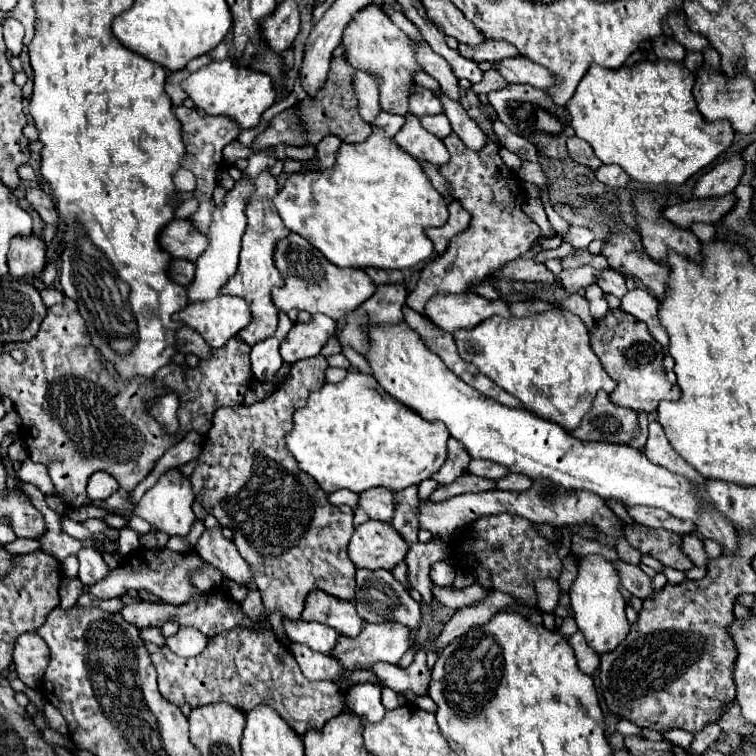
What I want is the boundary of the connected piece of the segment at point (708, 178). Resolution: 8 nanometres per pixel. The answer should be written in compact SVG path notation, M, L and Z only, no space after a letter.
M733 156L731 160L717 164L711 172L707 172L701 182L699 188L695 190L695 198L717 198L717 196L725 196L729 192L733 192L733 188L737 186L739 178L743 174L743 158L741 156Z

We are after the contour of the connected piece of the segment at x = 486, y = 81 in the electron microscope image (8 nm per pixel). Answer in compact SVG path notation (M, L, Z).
M487 70L483 74L483 80L479 84L471 86L471 92L475 92L475 94L489 94L491 90L499 90L499 88L505 88L505 86L509 86L509 84L501 80L497 70Z

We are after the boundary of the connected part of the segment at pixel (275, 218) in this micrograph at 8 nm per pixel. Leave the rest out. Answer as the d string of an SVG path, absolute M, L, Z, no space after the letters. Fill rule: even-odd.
M267 170L267 172L261 172L257 178L253 178L253 186L255 186L255 190L251 192L251 196L247 200L247 208L245 208L247 230L243 234L243 246L241 246L241 254L239 254L239 268L237 268L235 276L221 288L223 294L241 296L249 302L253 320L251 320L249 326L245 326L239 332L239 338L245 340L251 346L261 342L261 340L267 340L277 330L277 308L275 308L273 298L271 298L271 288L273 286L283 286L285 280L281 280L281 272L277 272L273 252L275 252L275 244L279 240L283 240L283 236L291 234L283 226L281 218L275 210L275 204L273 204L273 198L279 194L277 178Z

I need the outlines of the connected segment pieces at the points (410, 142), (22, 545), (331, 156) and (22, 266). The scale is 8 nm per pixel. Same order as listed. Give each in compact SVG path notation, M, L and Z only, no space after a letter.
M413 114L405 116L405 126L395 134L393 140L411 156L427 160L435 166L449 162L449 152L447 152L445 144L439 138L435 138L433 134L429 134L421 126L419 118Z
M15 540L11 544L5 544L3 550L7 550L9 554L21 554L21 552L35 552L39 550L39 542L37 540Z
M325 136L325 140L319 142L317 146L317 156L319 156L319 168L331 168L337 160L337 150L341 148L343 140L339 136Z
M35 234L27 238L13 238L7 264L13 278L37 276L45 268L45 244Z

